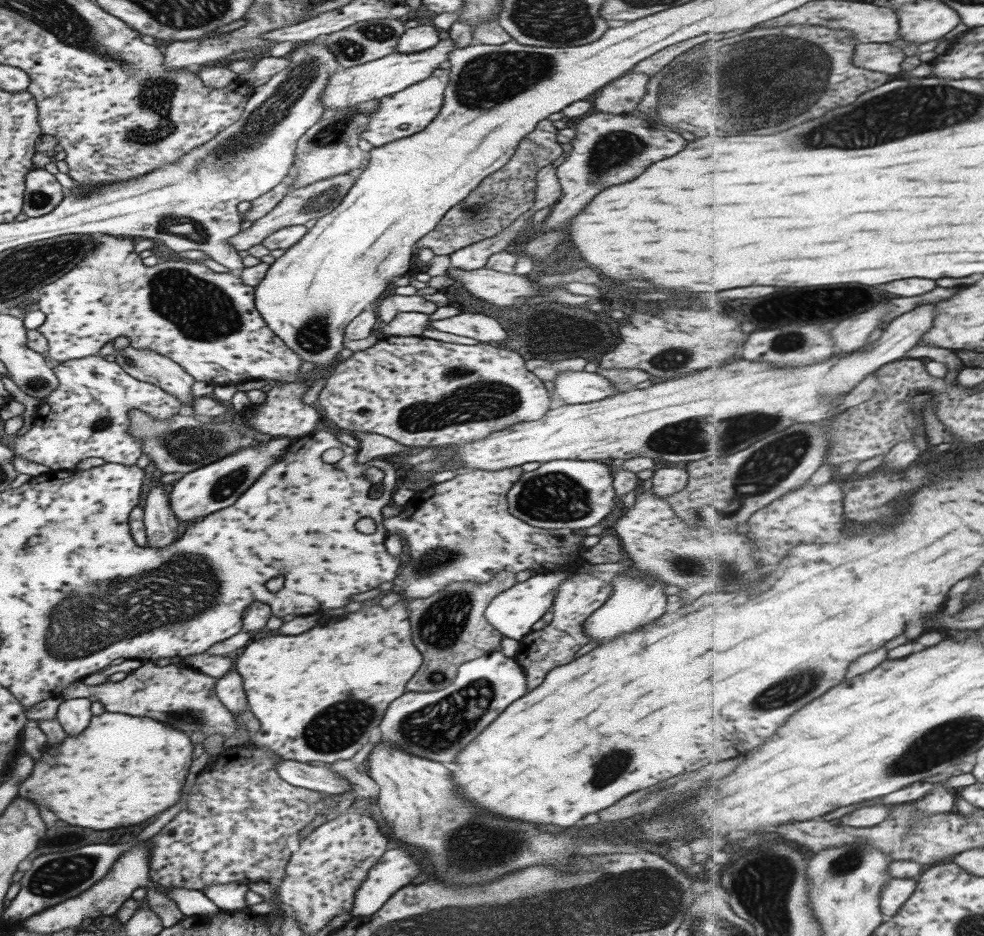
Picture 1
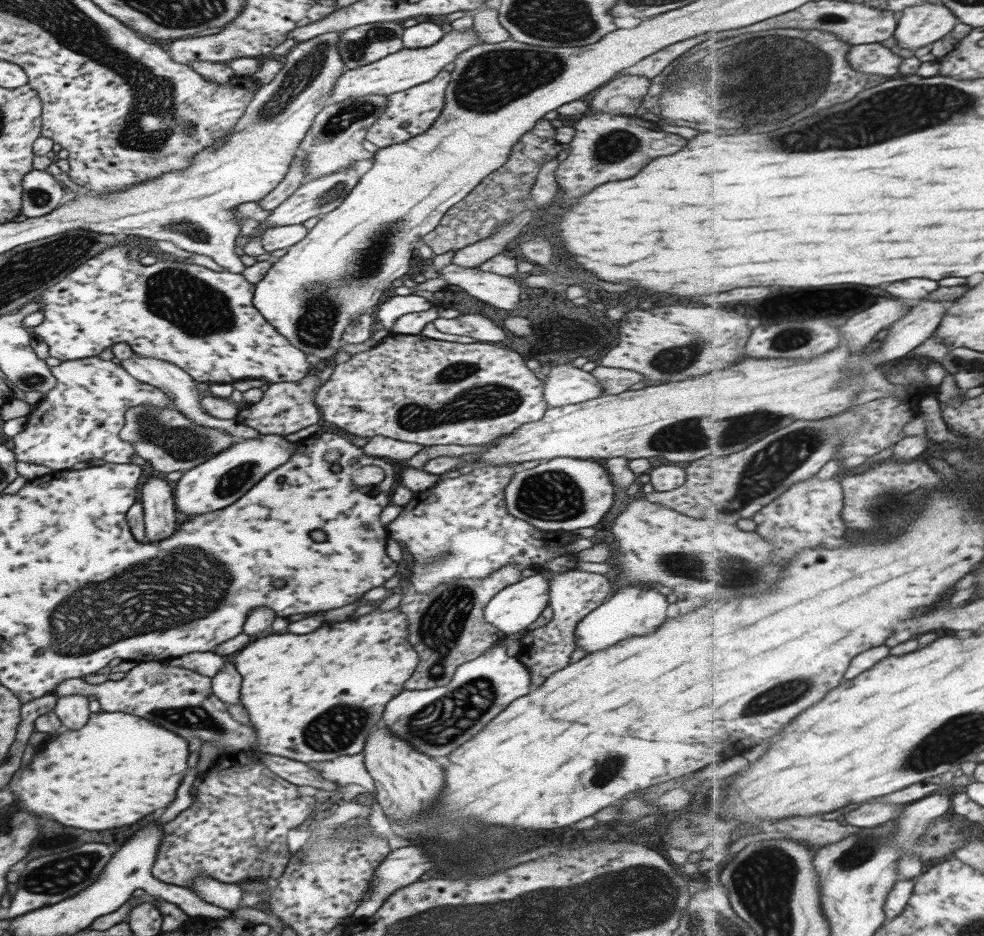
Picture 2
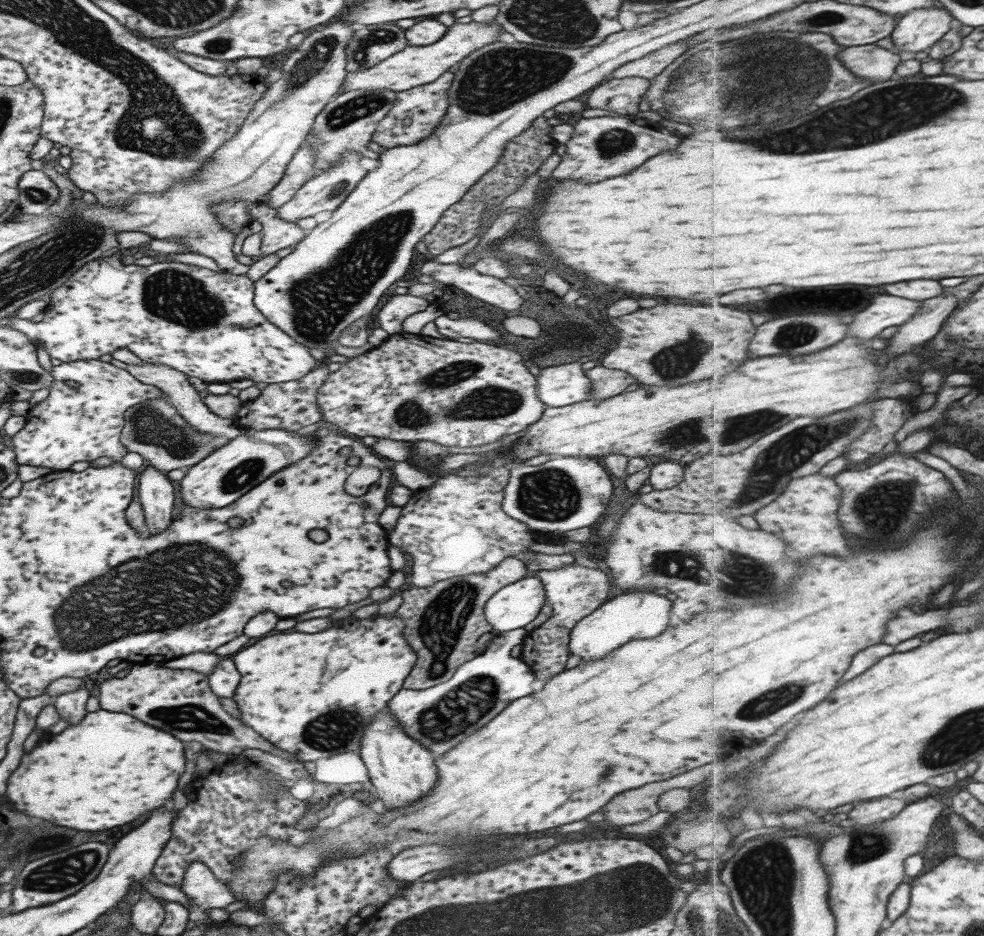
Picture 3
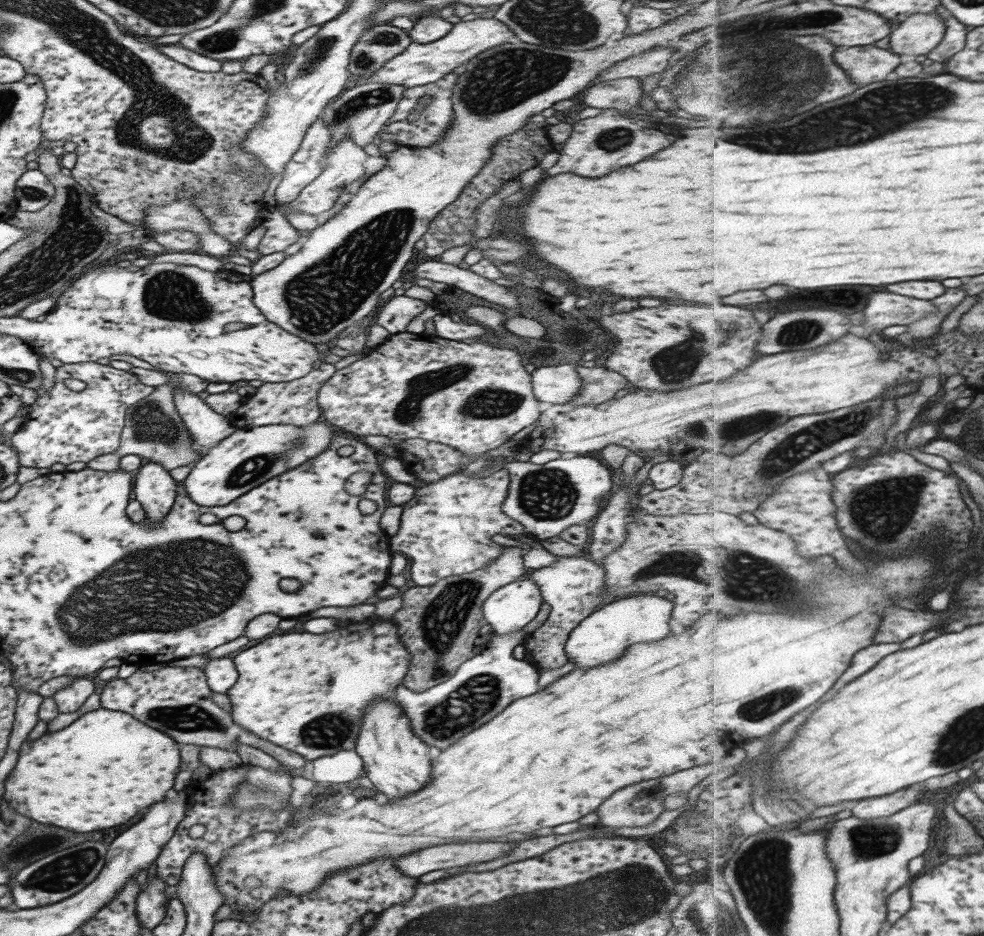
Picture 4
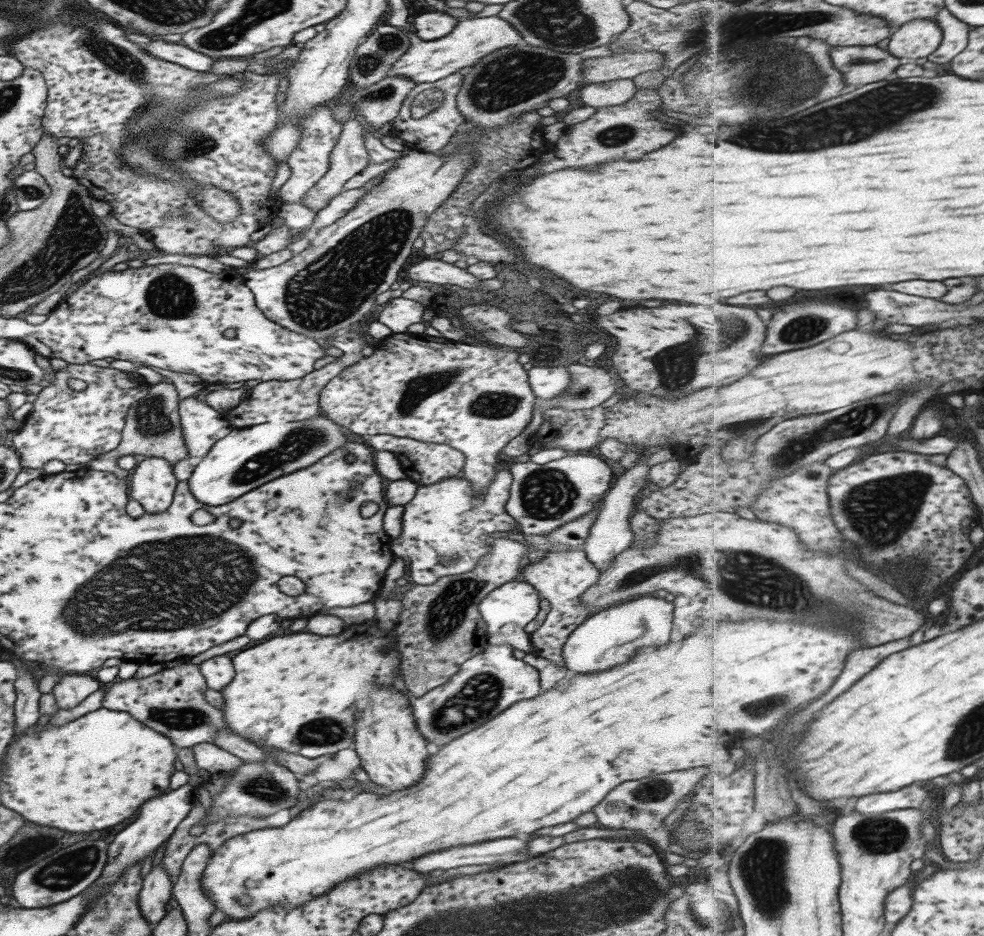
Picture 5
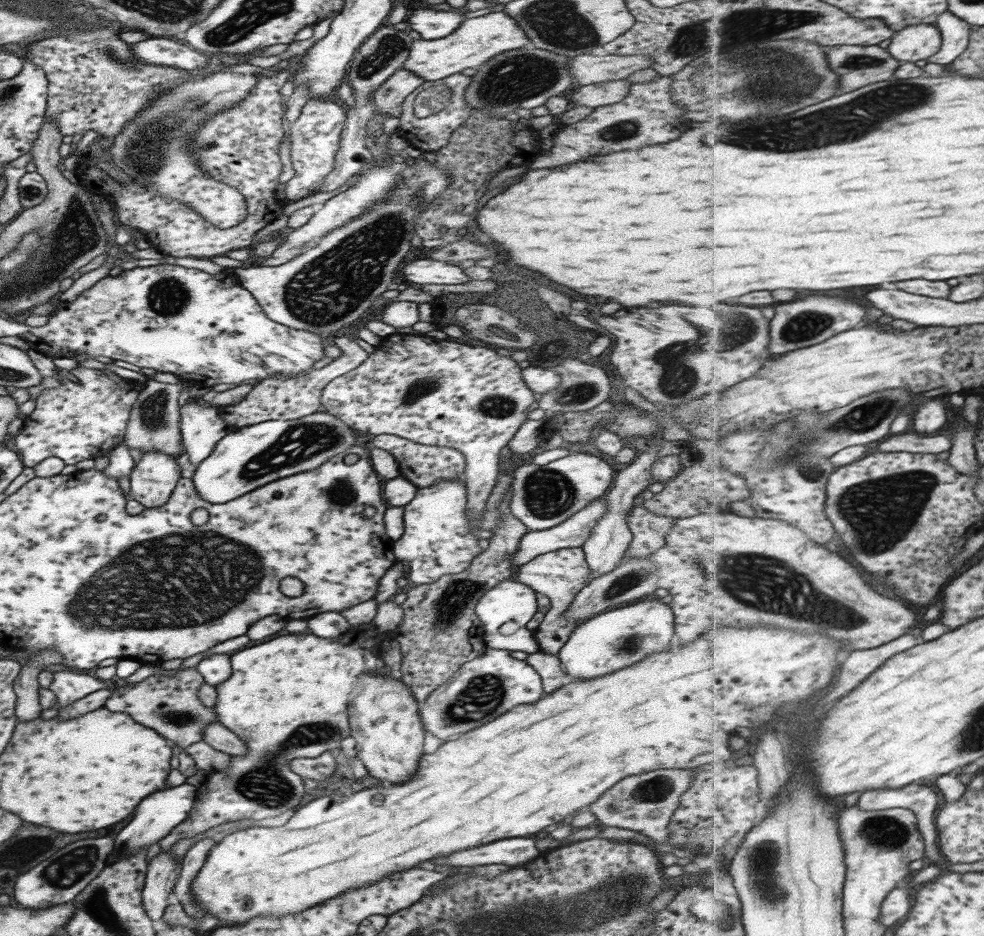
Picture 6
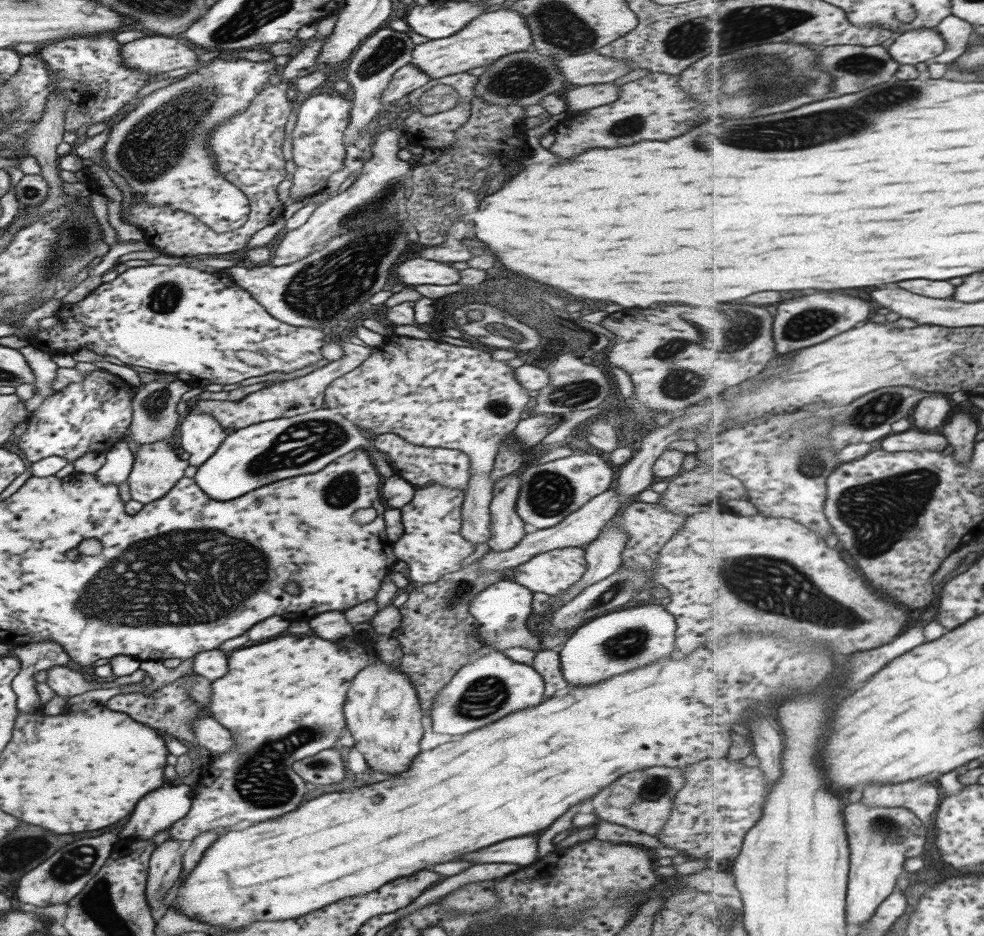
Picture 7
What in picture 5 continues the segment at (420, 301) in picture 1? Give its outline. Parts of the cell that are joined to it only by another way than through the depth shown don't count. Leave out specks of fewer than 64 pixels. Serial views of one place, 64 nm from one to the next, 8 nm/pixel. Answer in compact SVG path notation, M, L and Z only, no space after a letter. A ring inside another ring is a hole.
M396 297L389 299L377 316L377 322L381 322L389 328L391 333L403 333L411 324L421 322L421 314L425 305L415 300Z

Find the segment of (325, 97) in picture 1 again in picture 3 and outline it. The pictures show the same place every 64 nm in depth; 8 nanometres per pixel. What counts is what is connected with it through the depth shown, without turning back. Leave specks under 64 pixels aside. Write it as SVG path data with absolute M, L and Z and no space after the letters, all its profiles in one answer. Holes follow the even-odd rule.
M471 20L469 23L453 23L446 29L445 34L433 44L427 46L407 45L403 50L384 58L379 64L371 68L348 72L336 96L359 89L387 89L398 93L402 90L409 90L409 88L433 82L440 77L440 74L449 70L453 64L461 62L474 50L492 42L497 42L503 32L504 30L495 21L492 23L478 23Z

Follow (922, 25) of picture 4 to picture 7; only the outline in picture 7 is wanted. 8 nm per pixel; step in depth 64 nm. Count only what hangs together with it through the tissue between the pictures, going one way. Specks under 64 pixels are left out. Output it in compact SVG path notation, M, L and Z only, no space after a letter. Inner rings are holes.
M911 30L895 39L895 44L889 48L893 58L901 64L919 64L937 58L945 52L945 40L935 30Z

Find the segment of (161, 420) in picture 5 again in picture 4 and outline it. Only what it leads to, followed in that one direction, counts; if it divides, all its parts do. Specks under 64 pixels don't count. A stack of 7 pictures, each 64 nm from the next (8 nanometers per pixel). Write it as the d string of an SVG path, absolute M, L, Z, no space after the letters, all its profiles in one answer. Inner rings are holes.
M169 385L156 386L149 396L141 398L139 402L125 409L119 446L112 453L96 456L93 460L86 462L86 468L115 472L119 468L119 459L122 456L135 455L157 462L157 465L171 471L174 468L186 466L197 456L203 456L207 452L207 447L204 450L192 449L188 430L174 408L171 392L172 388Z

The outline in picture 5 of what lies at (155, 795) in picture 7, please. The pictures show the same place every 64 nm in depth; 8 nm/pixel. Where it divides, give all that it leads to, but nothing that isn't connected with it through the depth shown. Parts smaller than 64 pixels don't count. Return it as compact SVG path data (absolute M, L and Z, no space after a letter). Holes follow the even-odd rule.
M185 783L174 790L169 790L165 794L159 794L155 798L149 798L147 802L143 802L143 806L139 806L139 810L137 810L137 818L127 828L117 832L113 842L109 844L109 848L107 848L107 864L103 868L103 874L97 878L97 884L105 886L105 884L113 882L117 878L117 874L125 866L135 864L135 862L143 860L145 856L155 855L157 848L163 842L167 842L175 828L191 811L193 805L192 789L191 785Z

